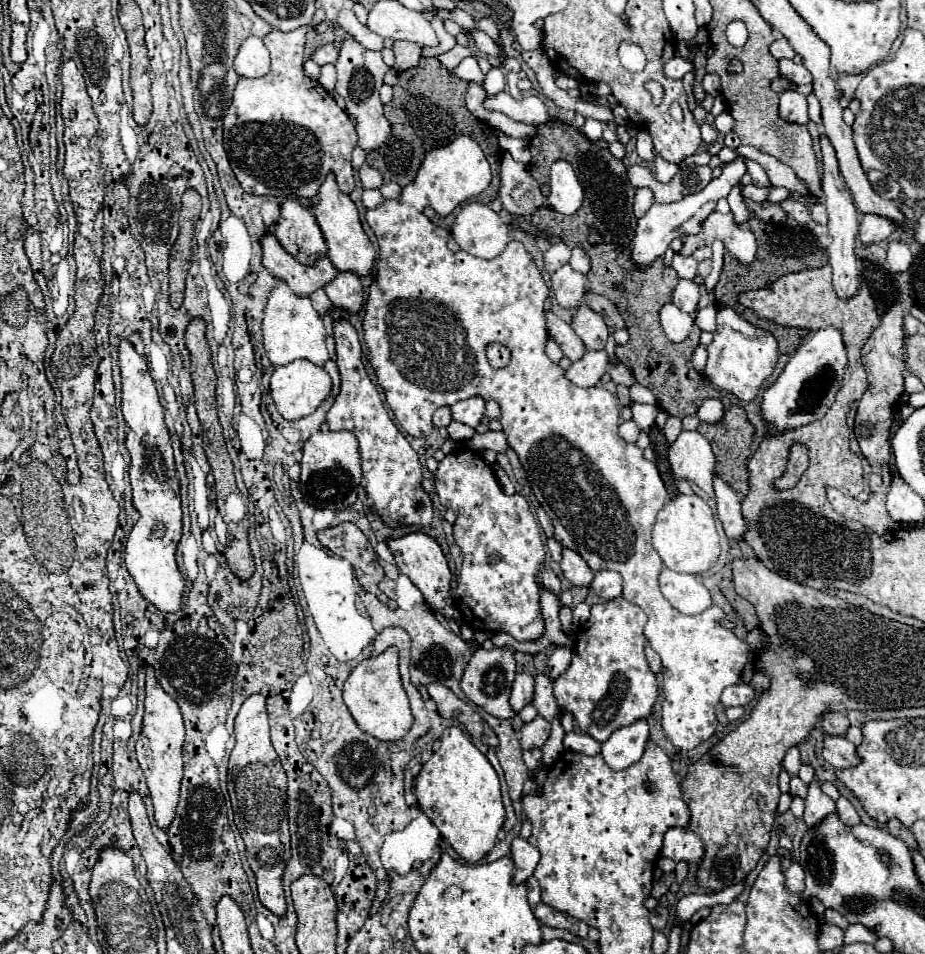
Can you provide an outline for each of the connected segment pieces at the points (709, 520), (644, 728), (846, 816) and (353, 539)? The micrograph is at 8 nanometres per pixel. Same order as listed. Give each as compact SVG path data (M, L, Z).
M691 494L677 496L657 514L657 522L653 526L653 548L659 552L661 560L667 568L685 574L703 574L707 572L719 558L719 534L715 530L713 510L709 504Z
M639 720L631 726L615 730L611 738L603 742L601 756L613 770L625 770L643 756L647 740L649 740L649 726L645 720Z
M841 796L837 800L837 810L839 810L839 816L843 818L843 822L847 822L847 824L859 824L859 814L857 814L857 810L853 808L853 804L845 796Z
M345 522L339 526L331 526L317 532L317 538L327 550L353 564L355 576L361 586L367 588L369 584L379 584L383 580L383 568L377 562L377 554L355 524Z

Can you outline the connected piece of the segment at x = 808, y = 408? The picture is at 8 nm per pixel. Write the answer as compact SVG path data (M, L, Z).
M829 326L813 332L811 338L807 338L789 358L785 370L775 380L775 384L765 390L761 412L767 424L777 428L777 432L783 432L787 428L799 428L815 420L821 420L835 402L835 394L839 392L843 382L845 366L847 352L841 330Z

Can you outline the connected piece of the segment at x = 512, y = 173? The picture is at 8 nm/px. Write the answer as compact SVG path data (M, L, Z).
M505 152L501 160L499 198L503 208L515 216L531 216L537 208L547 204L539 182L531 176L527 166L515 162L509 152Z

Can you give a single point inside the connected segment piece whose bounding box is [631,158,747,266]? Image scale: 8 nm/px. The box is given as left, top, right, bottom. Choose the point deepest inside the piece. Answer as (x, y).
(663, 223)

